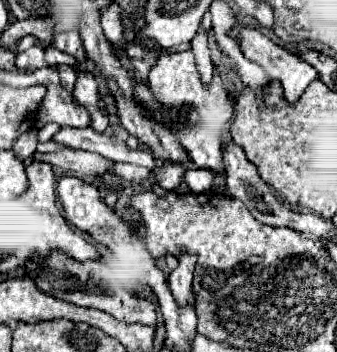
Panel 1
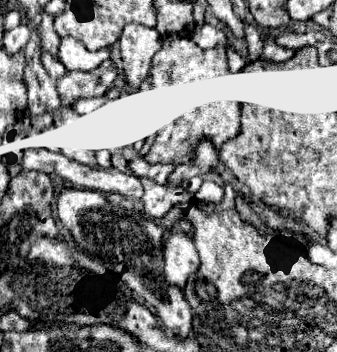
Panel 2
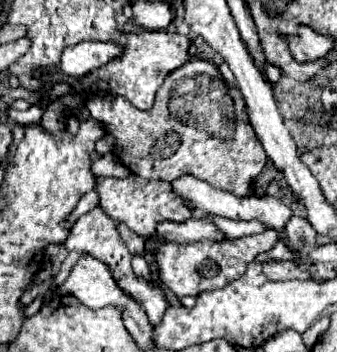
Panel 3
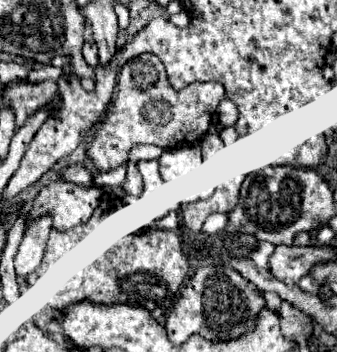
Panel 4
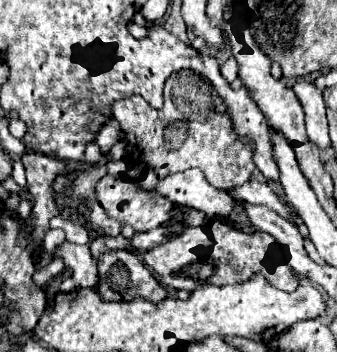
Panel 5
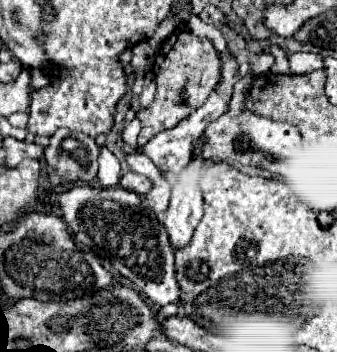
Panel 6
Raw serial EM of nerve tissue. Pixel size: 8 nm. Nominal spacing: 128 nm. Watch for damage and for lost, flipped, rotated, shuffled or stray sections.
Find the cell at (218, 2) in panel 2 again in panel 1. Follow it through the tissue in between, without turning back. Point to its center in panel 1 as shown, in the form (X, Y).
(296, 75)

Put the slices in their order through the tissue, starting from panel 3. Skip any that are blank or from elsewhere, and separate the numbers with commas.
3, 5, 4, 6, 2, 1

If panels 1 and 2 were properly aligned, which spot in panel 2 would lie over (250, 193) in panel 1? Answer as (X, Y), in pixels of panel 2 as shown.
(253, 214)

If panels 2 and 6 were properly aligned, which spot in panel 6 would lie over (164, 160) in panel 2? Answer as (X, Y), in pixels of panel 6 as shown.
(162, 144)

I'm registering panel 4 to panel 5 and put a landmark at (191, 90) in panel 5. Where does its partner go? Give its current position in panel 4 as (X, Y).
(139, 76)

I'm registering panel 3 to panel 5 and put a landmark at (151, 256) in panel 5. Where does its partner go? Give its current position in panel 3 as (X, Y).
(156, 256)

